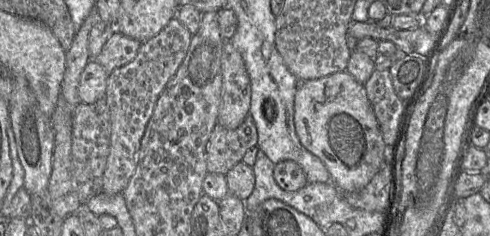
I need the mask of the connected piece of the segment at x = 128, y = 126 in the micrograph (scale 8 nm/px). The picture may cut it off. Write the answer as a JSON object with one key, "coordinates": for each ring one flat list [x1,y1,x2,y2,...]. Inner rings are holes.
{"coordinates":[[176,17,172,18,158,34,141,44,130,62,109,73,105,99,110,112,110,149,101,192,114,195,127,187,148,121,165,85,185,58,191,37,189,30]]}

